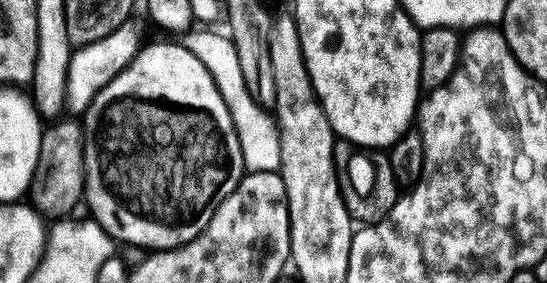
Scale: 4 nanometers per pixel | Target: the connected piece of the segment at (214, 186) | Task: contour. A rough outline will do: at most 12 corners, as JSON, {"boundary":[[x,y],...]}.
{"boundary":[[142,45],[83,113],[84,205],[142,251],[247,172],[211,72]]}

